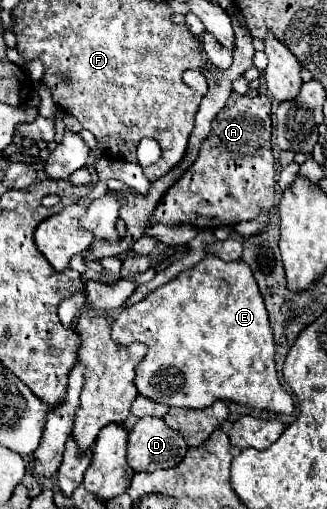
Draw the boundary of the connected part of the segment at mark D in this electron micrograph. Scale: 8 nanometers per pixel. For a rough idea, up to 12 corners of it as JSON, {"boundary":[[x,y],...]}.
{"boundary":[[143,416],[129,430],[135,472],[177,466],[185,438],[163,418]]}

